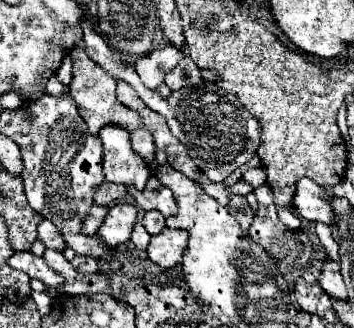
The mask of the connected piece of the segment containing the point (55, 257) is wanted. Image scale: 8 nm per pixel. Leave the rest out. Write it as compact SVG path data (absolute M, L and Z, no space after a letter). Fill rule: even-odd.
M46 249L42 257L44 257L46 265L48 265L52 271L56 271L58 275L62 275L62 277L82 277L82 273L78 273L78 271L70 265L70 261L66 261L66 257L64 257L60 251Z

